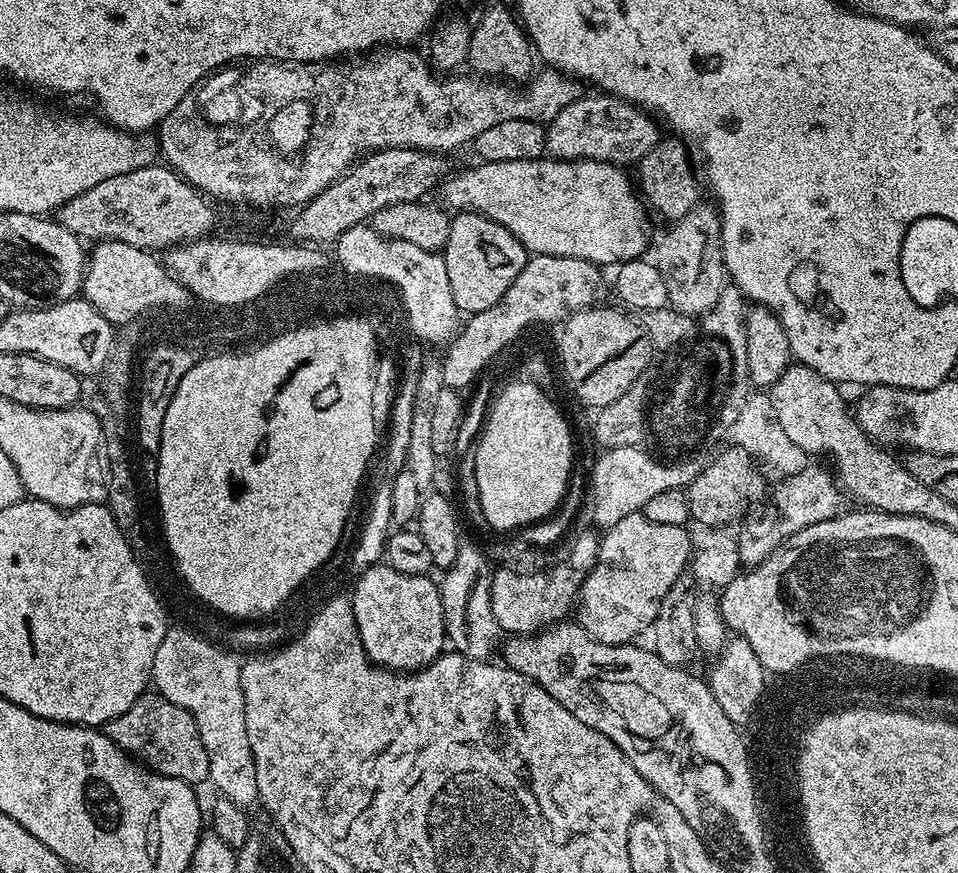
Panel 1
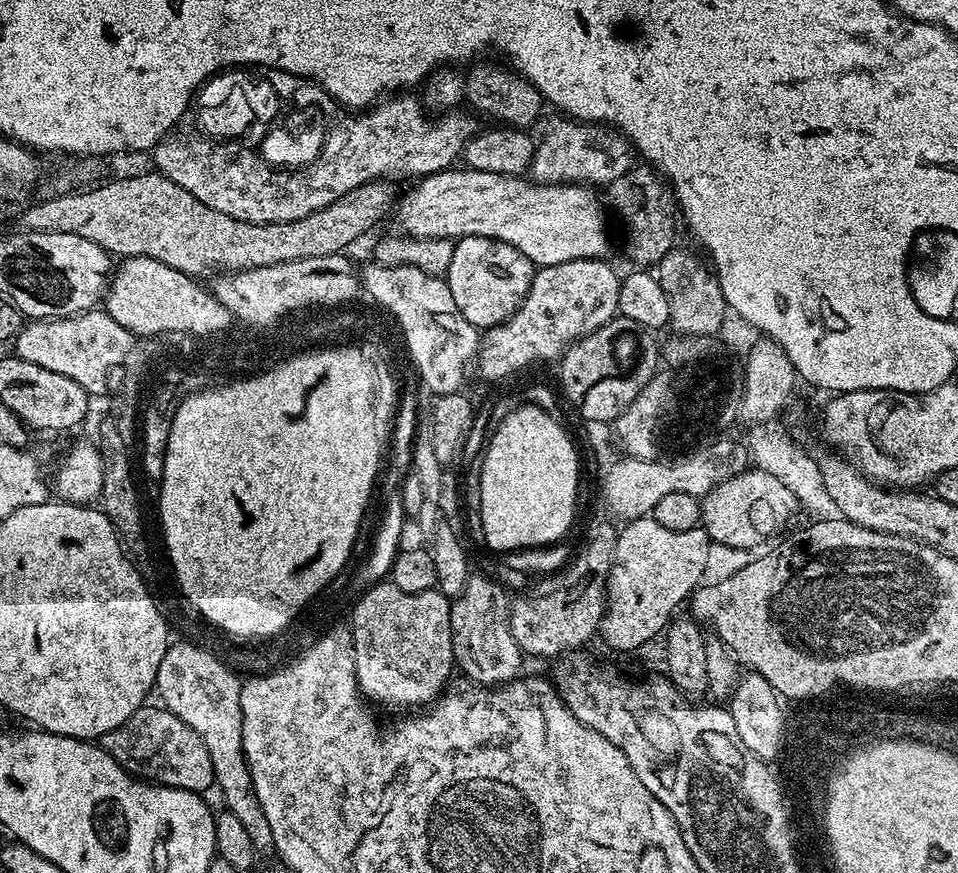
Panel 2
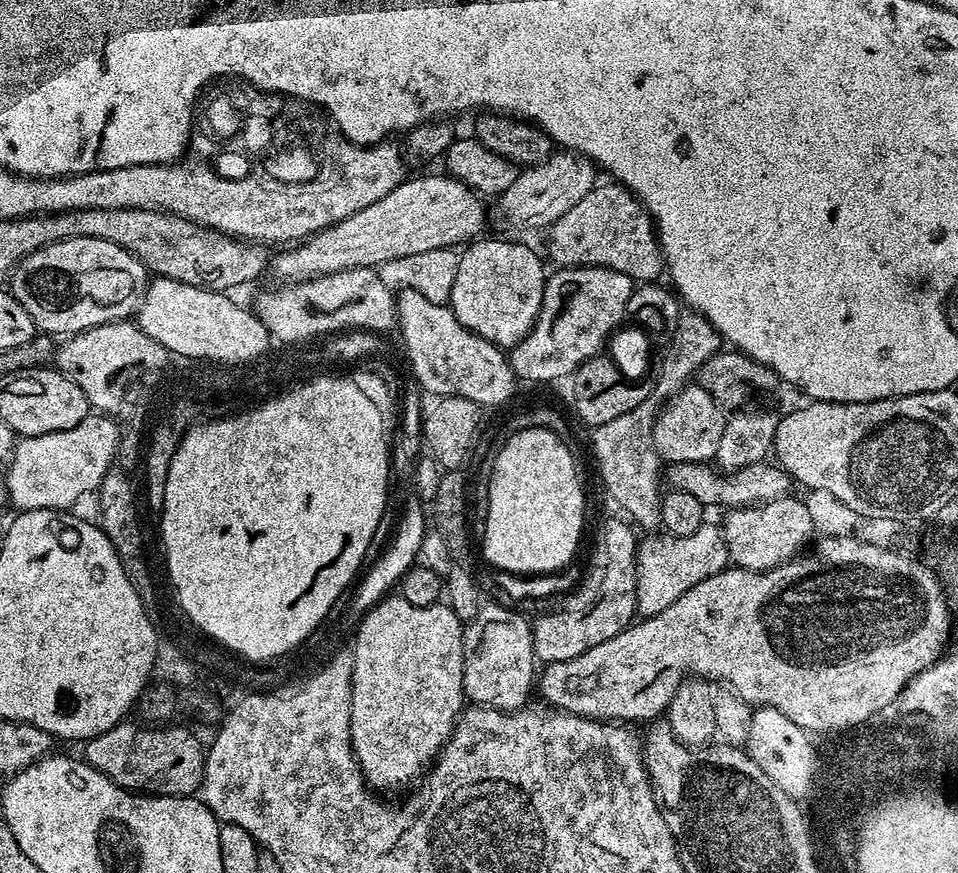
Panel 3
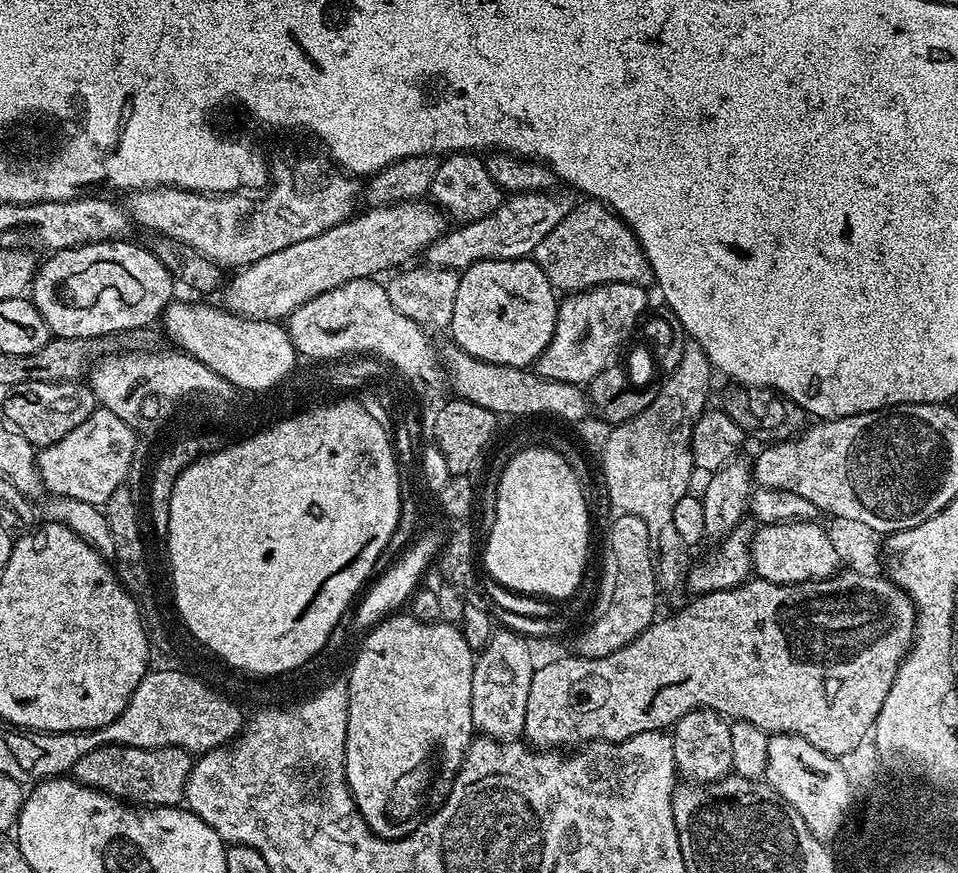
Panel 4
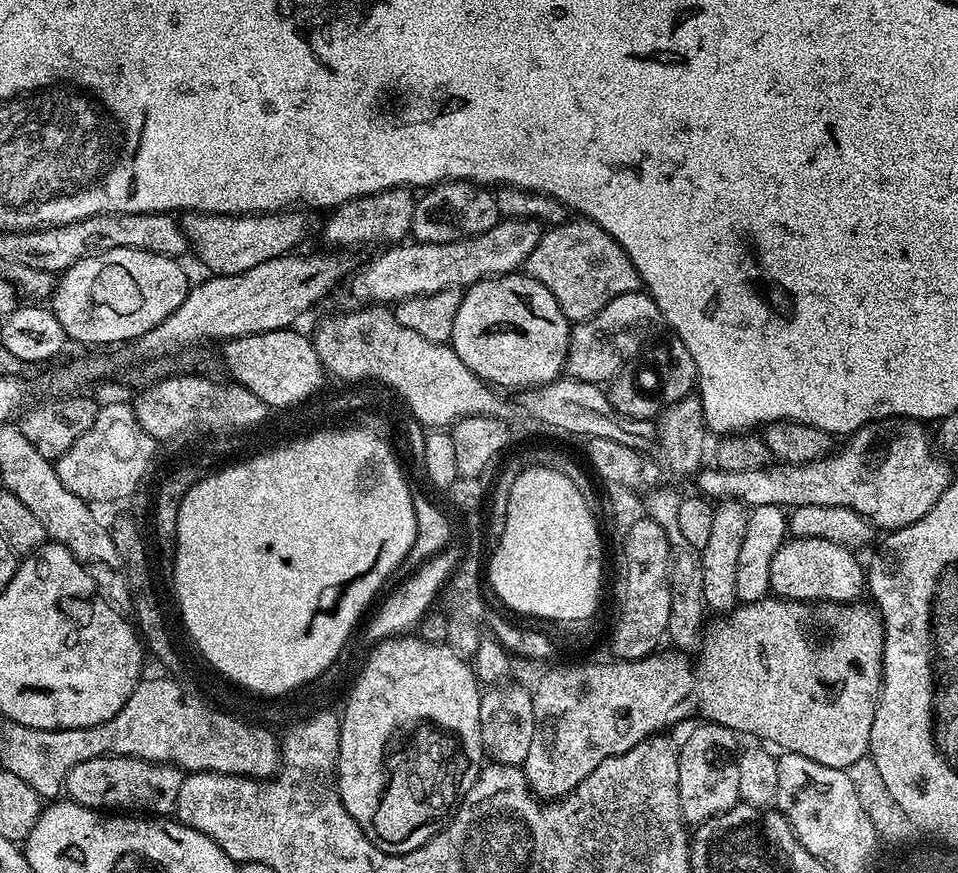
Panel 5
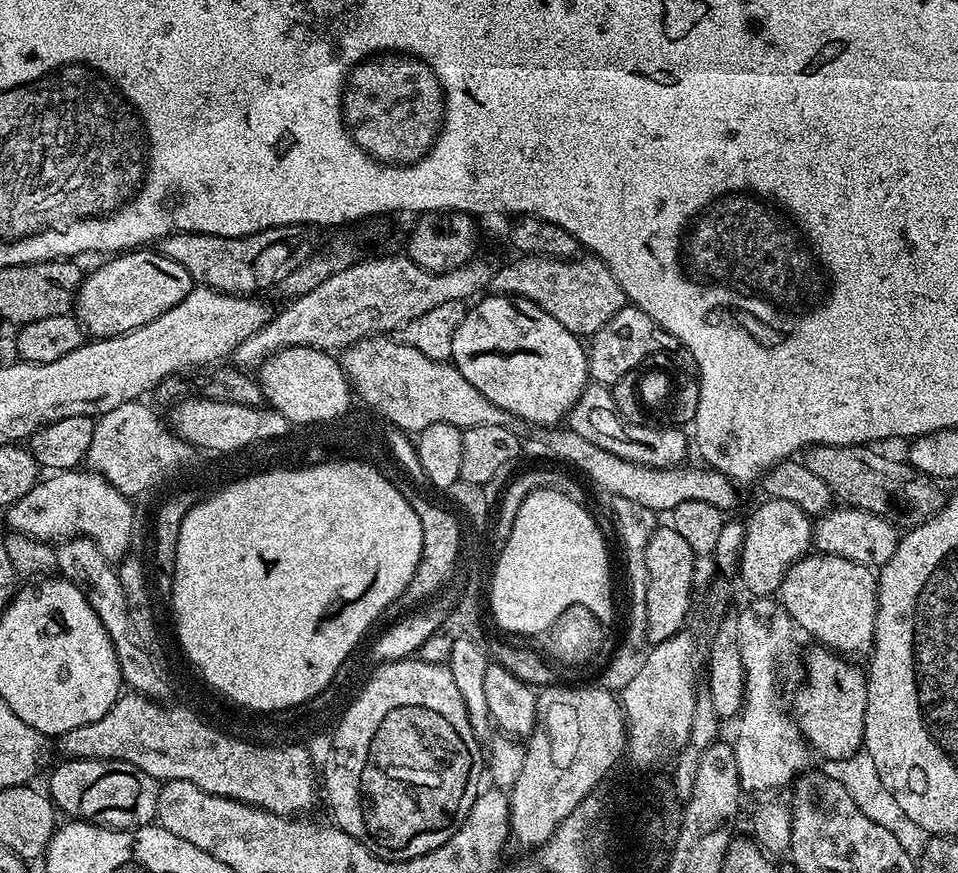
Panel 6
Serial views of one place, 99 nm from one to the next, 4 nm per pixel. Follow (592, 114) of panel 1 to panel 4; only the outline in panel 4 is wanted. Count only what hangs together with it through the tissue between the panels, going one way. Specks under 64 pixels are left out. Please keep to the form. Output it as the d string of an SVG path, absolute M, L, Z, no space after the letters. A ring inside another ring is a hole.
M547 191L518 192L509 195L503 204L473 224L460 224L456 229L434 241L426 253L427 263L434 268L463 270L474 262L483 260L523 260L535 253L538 242L562 222L570 204L560 196L550 196Z

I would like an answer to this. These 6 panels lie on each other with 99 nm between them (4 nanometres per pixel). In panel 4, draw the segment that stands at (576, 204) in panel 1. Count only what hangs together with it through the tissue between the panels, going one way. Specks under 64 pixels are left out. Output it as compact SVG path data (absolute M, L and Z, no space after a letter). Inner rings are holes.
M427 199L408 200L404 204L389 204L387 208L371 209L362 215L343 220L338 226L318 234L314 238L306 238L306 242L294 242L294 246L286 246L286 250L278 250L278 254L270 254L255 264L239 269L238 276L223 289L223 307L236 313L237 316L245 316L247 320L271 320L283 321L291 316L295 308L310 302L312 298L318 298L318 294L326 294L338 286L342 286L351 280L366 280L379 277L379 272L387 268L399 269L407 265L416 255L427 253L428 247L445 235L444 220L446 216L435 203Z

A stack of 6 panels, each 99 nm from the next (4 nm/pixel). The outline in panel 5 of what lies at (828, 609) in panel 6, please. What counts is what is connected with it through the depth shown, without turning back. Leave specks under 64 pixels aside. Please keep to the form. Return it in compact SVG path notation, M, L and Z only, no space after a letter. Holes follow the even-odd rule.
M822 538L785 539L770 562L770 589L785 600L833 600L836 604L855 601L866 588L866 572L849 547Z

